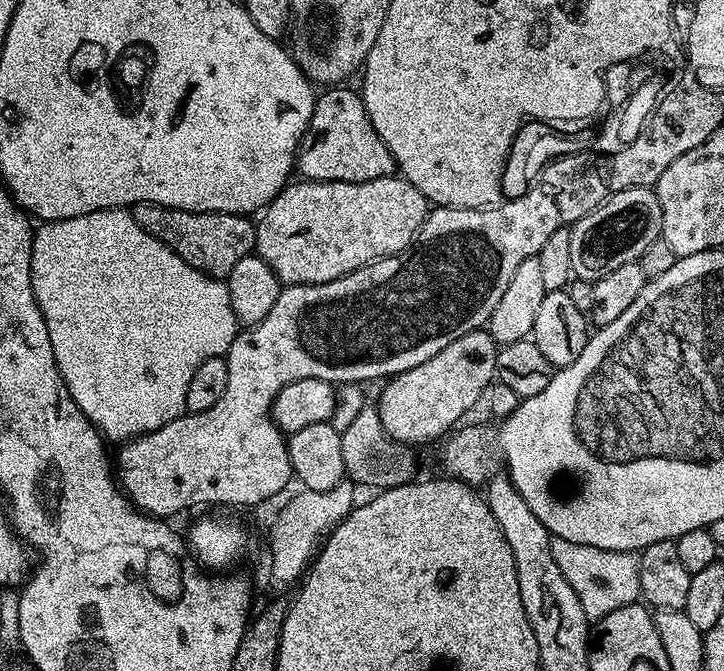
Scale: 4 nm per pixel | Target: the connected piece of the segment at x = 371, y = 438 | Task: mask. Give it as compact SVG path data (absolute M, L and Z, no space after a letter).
M368 408L358 409L356 417L348 425L343 425L340 437L342 438L342 462L344 463L345 473L349 477L353 476L358 483L369 484L372 490L383 490L410 484L417 479L416 456L412 453L415 451L409 445L397 444L395 440L389 438L380 424L379 415L374 414L373 409L372 412Z

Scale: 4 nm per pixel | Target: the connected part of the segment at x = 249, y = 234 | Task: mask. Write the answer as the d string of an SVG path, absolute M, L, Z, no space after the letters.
M133 204L130 211L134 222L138 222L146 234L158 238L158 242L174 250L182 262L208 276L227 278L240 259L253 255L256 246L256 225L248 216L174 210L157 204Z

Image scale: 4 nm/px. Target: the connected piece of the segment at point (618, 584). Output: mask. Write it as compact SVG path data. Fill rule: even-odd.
M553 539L554 562L566 574L566 582L574 586L574 594L582 602L582 606L589 610L603 609L613 612L627 604L635 604L641 599L640 583L638 582L639 555L635 552L622 550L598 550L598 546L582 546L578 542L566 542Z

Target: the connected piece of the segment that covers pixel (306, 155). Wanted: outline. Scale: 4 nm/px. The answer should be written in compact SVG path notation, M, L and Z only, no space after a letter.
M328 86L317 95L314 114L296 153L296 168L305 180L333 180L334 182L370 182L374 178L397 175L396 159L390 154L386 142L378 138L378 130L370 122L364 109L364 97L349 86Z

